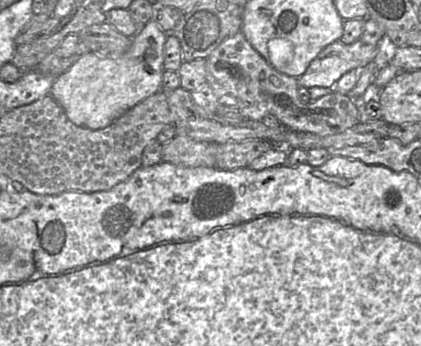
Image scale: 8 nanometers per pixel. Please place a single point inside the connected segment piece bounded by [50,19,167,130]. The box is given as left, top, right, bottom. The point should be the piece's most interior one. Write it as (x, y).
(95, 90)

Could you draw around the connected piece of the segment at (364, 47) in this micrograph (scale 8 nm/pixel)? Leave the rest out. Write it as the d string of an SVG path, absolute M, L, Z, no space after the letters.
M360 39L352 44L341 40L324 48L310 63L306 72L298 78L299 86L335 87L338 80L353 69L361 69L372 62L378 54L378 45L368 45Z

